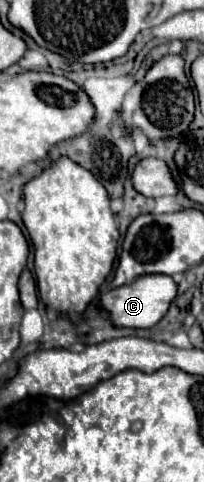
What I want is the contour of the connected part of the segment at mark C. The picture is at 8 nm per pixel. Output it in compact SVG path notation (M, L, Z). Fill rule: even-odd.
M151 273L151 275L137 277L129 285L121 285L121 287L115 287L111 291L105 291L101 295L101 305L111 313L111 319L117 327L149 329L161 321L161 317L167 313L171 301L175 299L175 295L177 295L177 283L173 277Z

